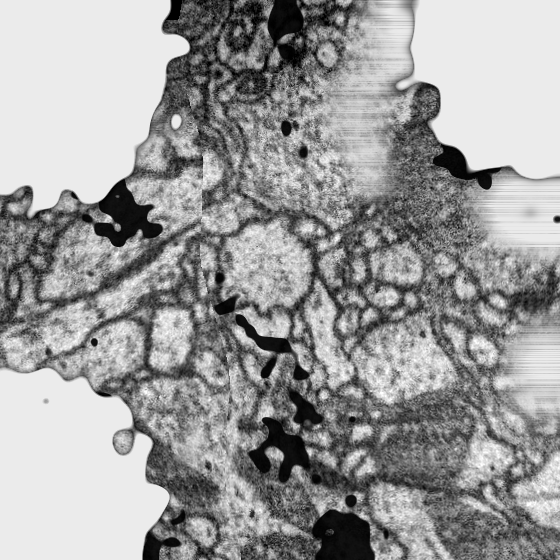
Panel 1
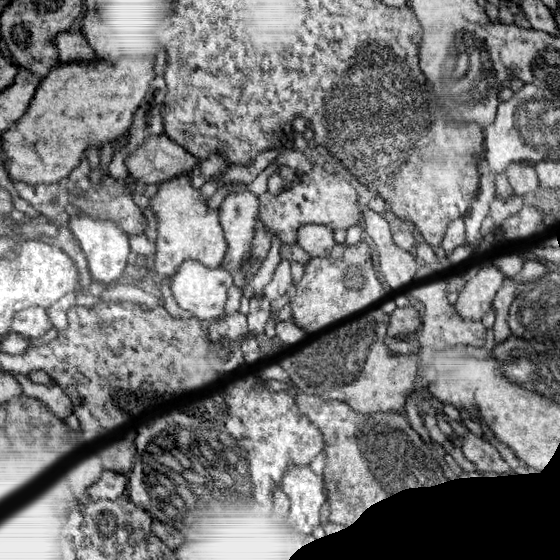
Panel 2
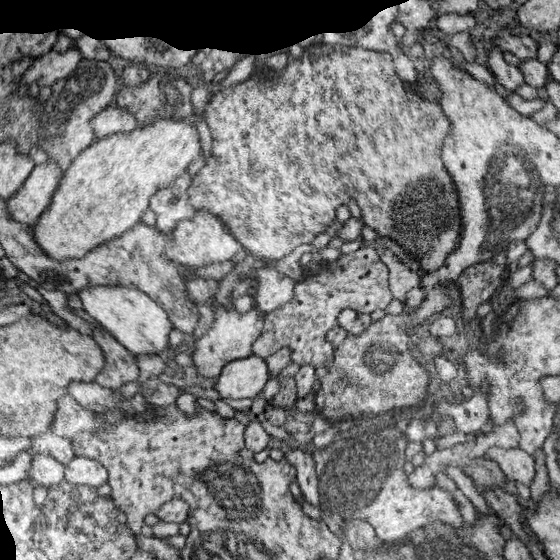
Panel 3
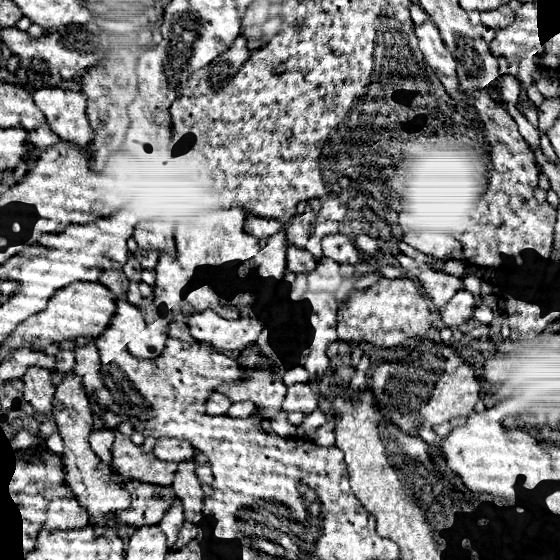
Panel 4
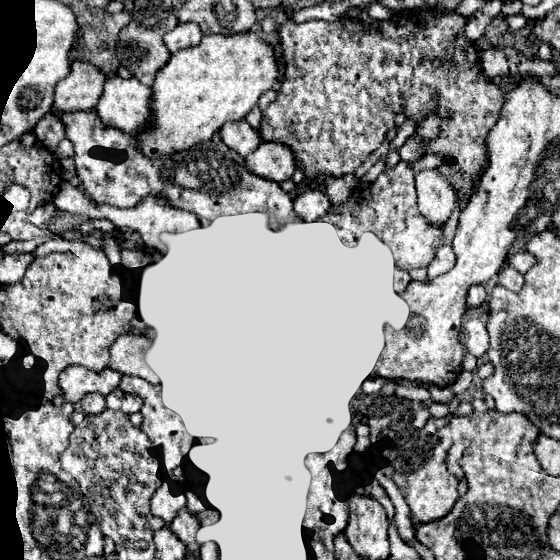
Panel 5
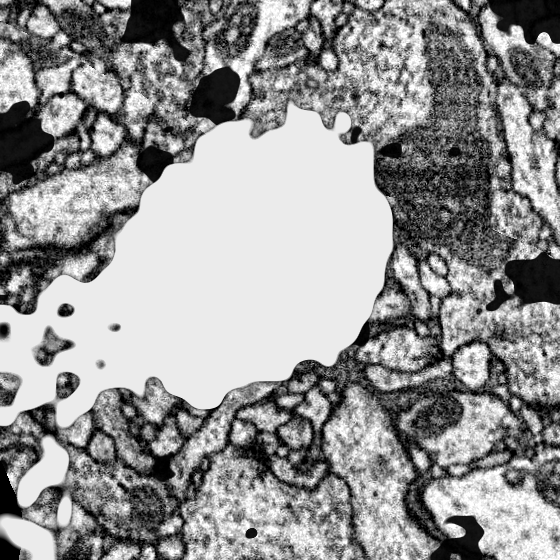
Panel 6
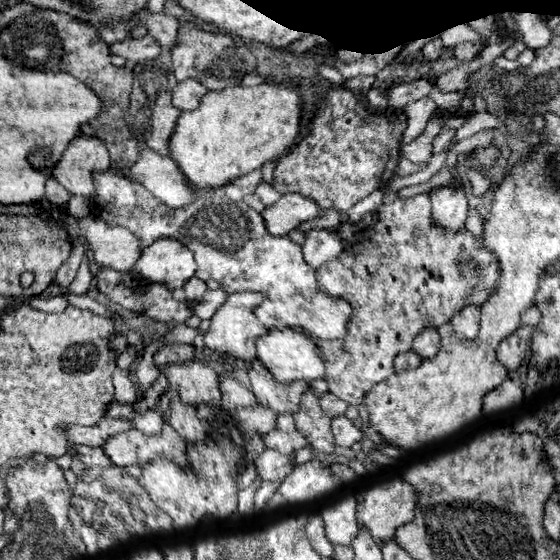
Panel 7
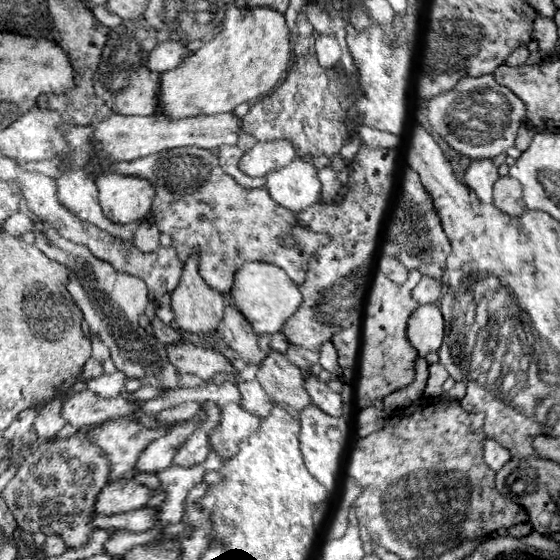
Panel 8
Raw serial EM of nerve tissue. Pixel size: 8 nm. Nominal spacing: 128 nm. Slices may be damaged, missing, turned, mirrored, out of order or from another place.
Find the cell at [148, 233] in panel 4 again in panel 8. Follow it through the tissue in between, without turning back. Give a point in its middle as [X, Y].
[267, 156]

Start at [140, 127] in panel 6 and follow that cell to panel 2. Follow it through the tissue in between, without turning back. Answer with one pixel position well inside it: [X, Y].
[72, 46]

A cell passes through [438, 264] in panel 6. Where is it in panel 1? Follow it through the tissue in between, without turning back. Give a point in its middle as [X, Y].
[446, 267]

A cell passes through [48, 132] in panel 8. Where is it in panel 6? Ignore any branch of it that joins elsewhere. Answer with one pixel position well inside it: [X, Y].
[97, 84]

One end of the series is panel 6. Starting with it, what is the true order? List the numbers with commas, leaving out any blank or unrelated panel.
6, 4, 1, 2, 3, 5, 7, 8

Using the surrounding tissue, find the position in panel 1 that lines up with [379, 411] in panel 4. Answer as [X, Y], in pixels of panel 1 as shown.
[405, 457]

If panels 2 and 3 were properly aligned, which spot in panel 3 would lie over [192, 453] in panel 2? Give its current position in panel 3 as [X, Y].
[232, 557]

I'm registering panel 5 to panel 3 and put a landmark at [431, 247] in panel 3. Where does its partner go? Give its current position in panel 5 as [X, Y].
[468, 200]

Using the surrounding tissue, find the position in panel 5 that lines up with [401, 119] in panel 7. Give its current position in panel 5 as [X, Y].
[391, 62]

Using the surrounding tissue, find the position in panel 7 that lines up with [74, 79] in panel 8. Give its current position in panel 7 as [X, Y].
[115, 123]

